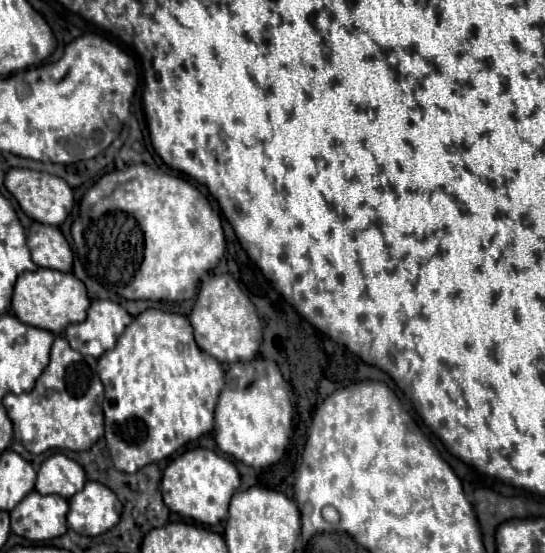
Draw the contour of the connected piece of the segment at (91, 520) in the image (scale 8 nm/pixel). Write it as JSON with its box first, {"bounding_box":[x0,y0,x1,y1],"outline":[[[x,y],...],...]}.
{"bounding_box":[68,482,122,536],"outline":[[[88,482],[82,492],[70,498],[68,524],[82,536],[98,536],[114,528],[122,514],[122,502],[112,490],[98,482]]]}

